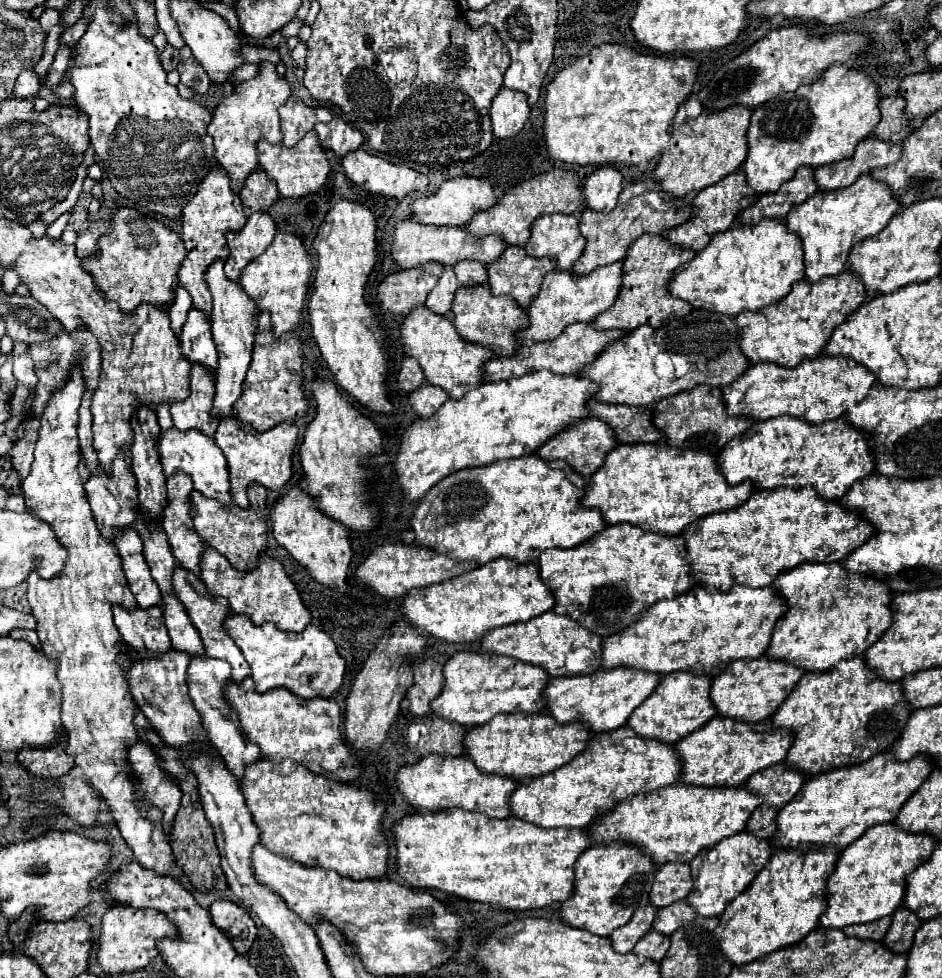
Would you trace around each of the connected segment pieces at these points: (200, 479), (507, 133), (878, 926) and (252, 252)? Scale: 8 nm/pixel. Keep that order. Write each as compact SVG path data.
M170 428L170 430L162 432L160 442L158 442L158 452L160 452L166 476L176 474L176 472L184 472L192 478L194 490L198 490L206 498L214 498L214 500L222 502L224 506L234 506L232 494L228 494L228 464L226 464L226 458L222 454L222 450L208 436L204 436L198 430L180 432L180 430Z
M502 88L500 94L492 100L490 108L494 136L504 140L520 134L528 116L530 116L530 106L526 102L526 94Z
M880 918L876 922L868 922L868 924L854 924L854 926L846 926L844 934L846 936L854 936L854 938L870 938L870 940L882 940L884 934L888 932L888 926L892 924L892 918Z
M266 212L252 214L240 232L230 232L226 236L230 248L230 258L224 266L226 278L238 282L244 266L252 262L256 256L260 256L272 244L274 234L276 226Z

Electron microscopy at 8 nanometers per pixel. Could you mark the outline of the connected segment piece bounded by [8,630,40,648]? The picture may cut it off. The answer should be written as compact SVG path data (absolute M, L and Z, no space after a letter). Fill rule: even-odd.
M10 630L8 636L10 636L10 638L22 638L22 640L30 642L32 646L40 648L40 640L36 638L36 632L34 632L34 630Z

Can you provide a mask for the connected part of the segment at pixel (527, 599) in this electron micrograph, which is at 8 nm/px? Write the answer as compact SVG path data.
M498 558L452 580L410 590L400 610L414 628L430 632L434 638L446 642L474 642L494 628L526 622L548 612L554 604L552 590L540 582L540 566L536 566L536 562Z

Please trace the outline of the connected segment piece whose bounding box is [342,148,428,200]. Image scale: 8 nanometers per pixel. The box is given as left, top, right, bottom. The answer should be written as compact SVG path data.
M358 148L342 158L346 176L368 192L404 200L412 192L428 190L428 176L408 166L396 166L380 156Z

